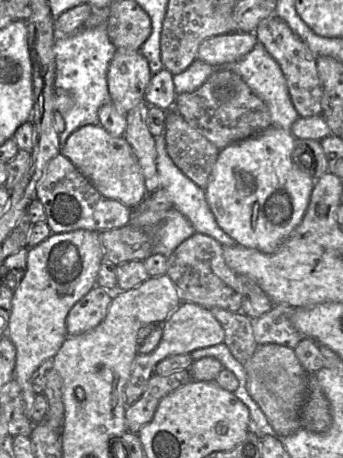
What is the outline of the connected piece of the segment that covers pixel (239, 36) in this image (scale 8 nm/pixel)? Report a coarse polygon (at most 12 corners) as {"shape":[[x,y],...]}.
{"shape":[[254,32],[211,36],[197,58],[219,67],[247,55],[257,44]]}

